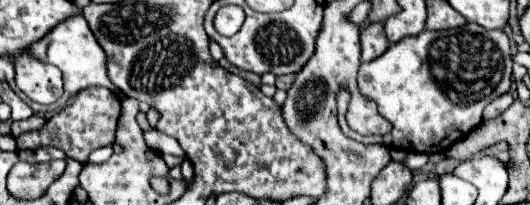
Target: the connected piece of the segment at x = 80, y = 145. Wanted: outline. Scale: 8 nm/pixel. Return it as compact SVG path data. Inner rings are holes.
M88 87L76 95L70 107L62 109L52 119L48 119L42 129L24 133L24 137L18 137L16 143L18 149L38 149L44 145L54 145L62 149L70 159L78 163L86 163L88 155L94 149L114 143L118 117L120 117L120 97L104 87Z

